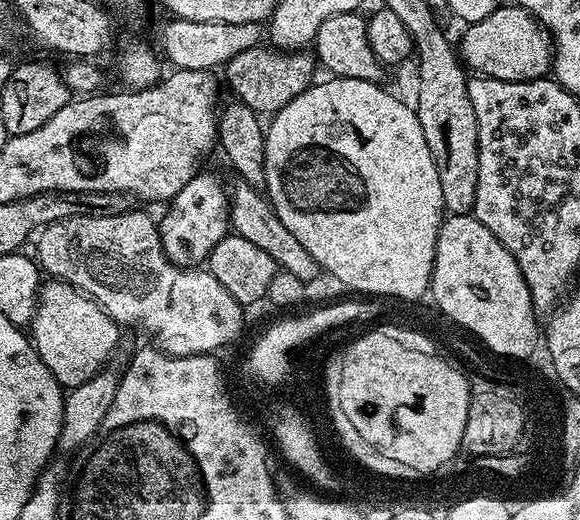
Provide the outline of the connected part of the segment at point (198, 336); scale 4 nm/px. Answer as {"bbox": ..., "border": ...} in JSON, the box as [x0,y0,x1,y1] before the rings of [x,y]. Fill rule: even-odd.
{"bbox":[36,210,243,356],"border":[[[127,210],[111,216],[71,214],[37,233],[36,263],[47,277],[57,278],[90,296],[123,329],[143,328],[169,356],[200,356],[230,344],[242,332],[243,305],[208,270],[180,268],[164,254],[158,224],[146,212]]]}

